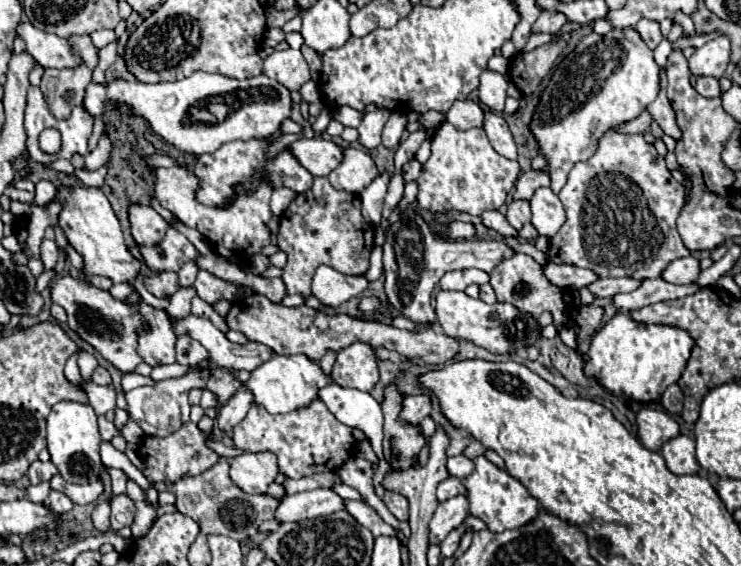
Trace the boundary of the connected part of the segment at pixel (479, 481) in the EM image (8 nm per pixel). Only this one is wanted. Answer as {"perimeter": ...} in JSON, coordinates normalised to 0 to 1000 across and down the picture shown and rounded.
{"perimeter":[[[655,804],[641,807],[638,818],[641,818],[641,829],[633,843],[625,846],[625,857],[630,860],[636,910],[652,917],[657,924],[660,938],[676,942],[684,935],[698,935],[698,931],[714,924],[727,906],[727,885],[714,875],[714,867],[703,857],[703,850],[692,846],[687,836],[679,836]]]}

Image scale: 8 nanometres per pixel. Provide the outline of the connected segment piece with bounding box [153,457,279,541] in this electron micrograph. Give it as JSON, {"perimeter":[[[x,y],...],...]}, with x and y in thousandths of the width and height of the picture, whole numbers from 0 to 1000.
{"perimeter":[[[301,807],[290,825],[285,825],[282,832],[266,839],[266,843],[247,843],[244,850],[233,853],[233,857],[223,857],[223,853],[209,853],[206,860],[212,867],[233,867],[239,875],[239,903],[244,903],[247,910],[255,910],[258,917],[263,917],[271,931],[274,945],[282,942],[296,942],[296,945],[306,945],[314,949],[320,956],[331,956],[336,949],[336,931],[350,931],[355,920],[368,917],[368,906],[374,903],[377,885],[360,875],[331,875],[325,864],[320,864],[314,857],[314,850],[309,846],[309,818]]]}

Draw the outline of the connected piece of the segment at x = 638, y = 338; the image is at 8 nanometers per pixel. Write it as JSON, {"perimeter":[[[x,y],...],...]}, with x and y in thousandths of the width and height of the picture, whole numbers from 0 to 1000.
{"perimeter":[[[830,553],[806,588],[798,595],[795,641],[789,659],[808,666],[808,677],[825,694],[843,694],[849,705],[876,712],[887,708],[892,694],[914,677],[935,617],[935,595],[916,578],[860,571],[849,553]]]}

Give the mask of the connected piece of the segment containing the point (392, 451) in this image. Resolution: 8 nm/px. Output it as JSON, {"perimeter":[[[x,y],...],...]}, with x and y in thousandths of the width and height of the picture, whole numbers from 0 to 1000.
{"perimeter":[[[533,677],[520,684],[520,705],[514,712],[520,747],[517,747],[517,804],[530,832],[549,832],[560,825],[563,804],[576,786],[568,751],[547,747],[538,730],[544,719],[547,698]]]}

